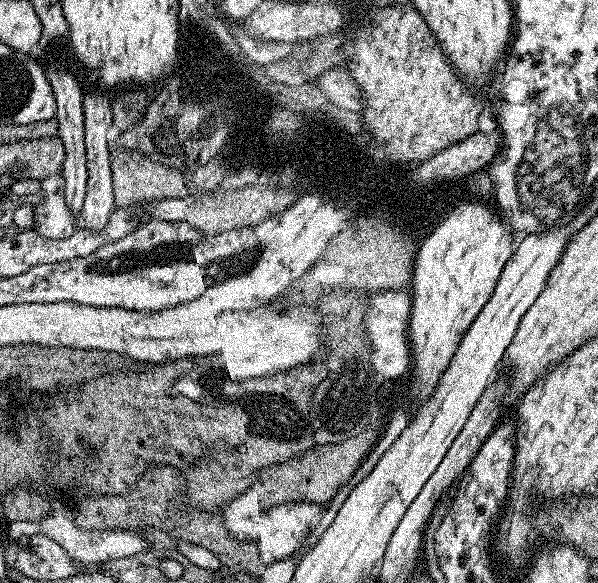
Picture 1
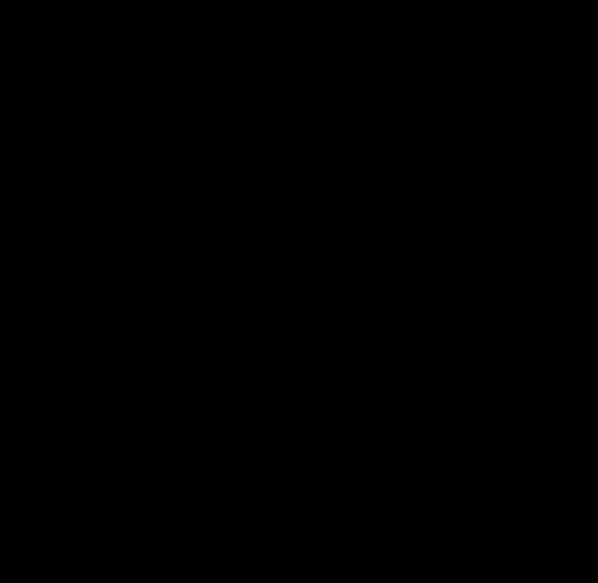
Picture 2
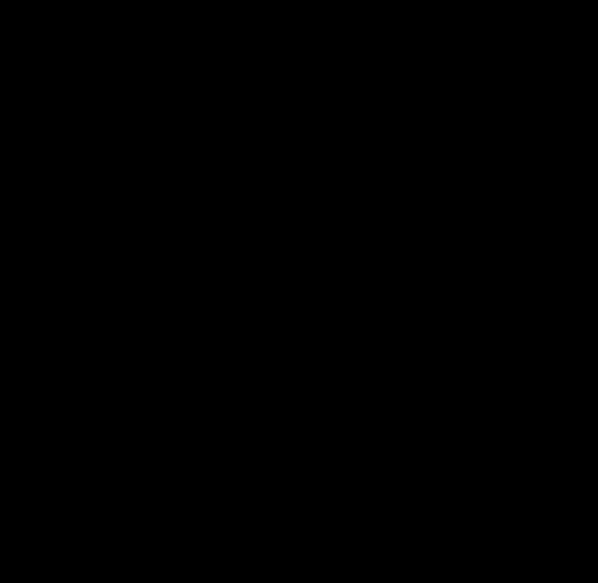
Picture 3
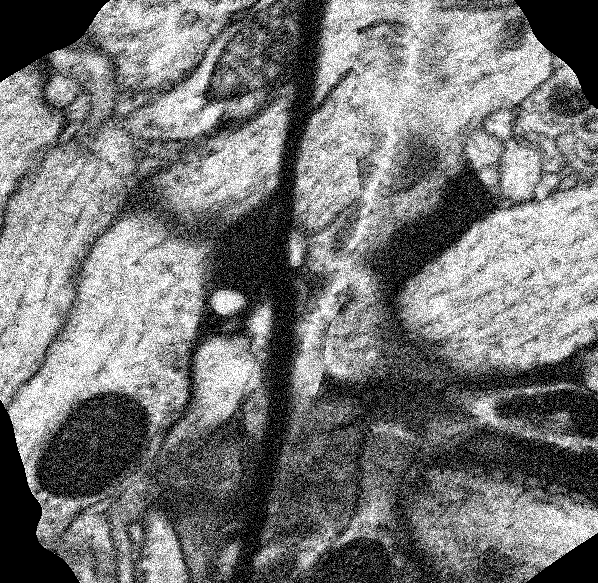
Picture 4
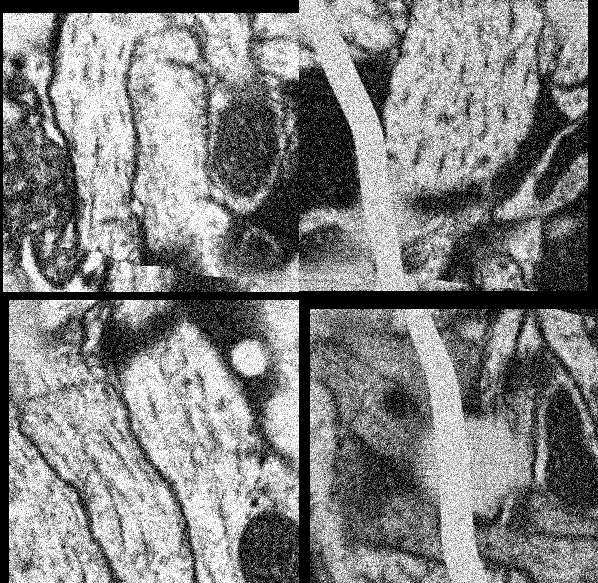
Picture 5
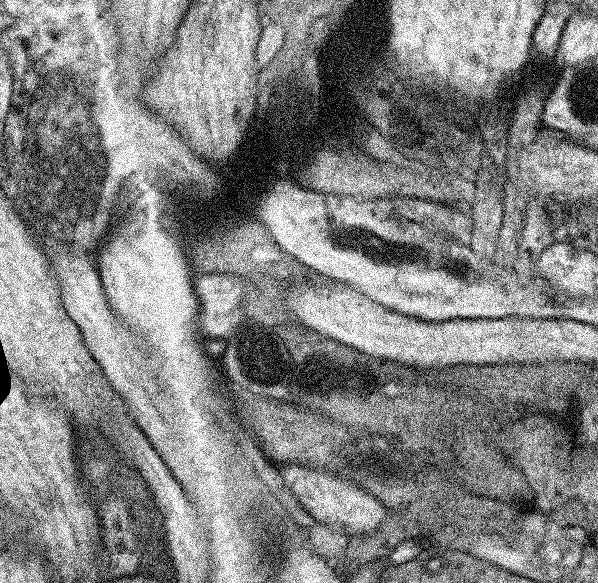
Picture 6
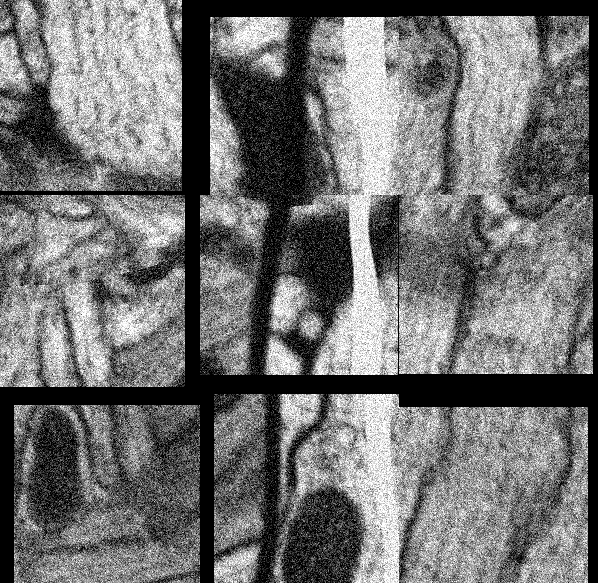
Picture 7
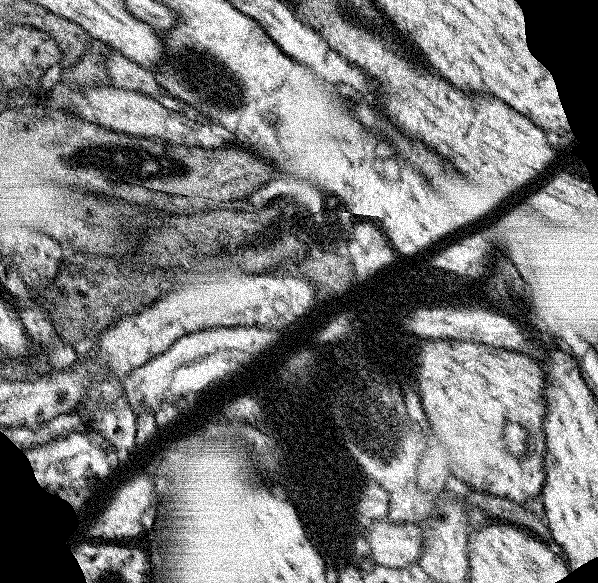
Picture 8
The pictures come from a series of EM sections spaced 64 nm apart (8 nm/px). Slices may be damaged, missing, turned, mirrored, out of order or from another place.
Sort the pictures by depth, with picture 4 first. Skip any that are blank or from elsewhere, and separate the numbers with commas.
4, 5, 7, 8, 6, 1

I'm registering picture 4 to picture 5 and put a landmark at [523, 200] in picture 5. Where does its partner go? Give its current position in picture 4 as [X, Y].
[486, 400]

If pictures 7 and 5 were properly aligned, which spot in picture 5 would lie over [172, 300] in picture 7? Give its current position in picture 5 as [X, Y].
[443, 313]

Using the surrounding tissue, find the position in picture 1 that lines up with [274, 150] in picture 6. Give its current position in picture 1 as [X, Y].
[321, 172]

